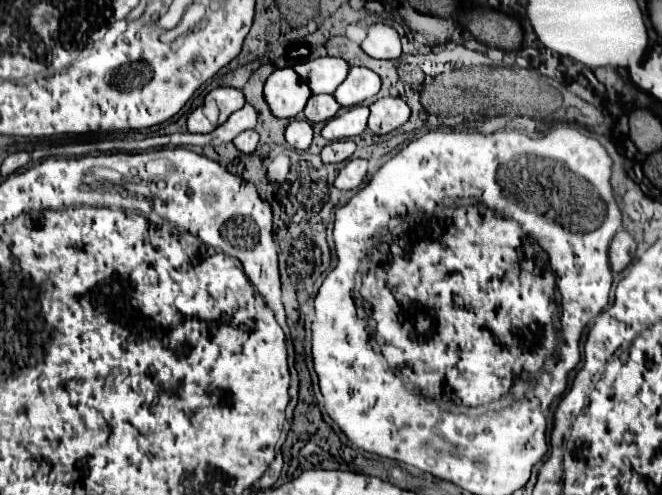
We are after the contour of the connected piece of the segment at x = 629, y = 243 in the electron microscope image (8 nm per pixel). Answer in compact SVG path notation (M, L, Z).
M618 230L616 236L612 238L610 252L608 252L610 254L610 268L614 272L622 272L630 264L632 256L634 256L634 250L636 250L634 238L628 232Z

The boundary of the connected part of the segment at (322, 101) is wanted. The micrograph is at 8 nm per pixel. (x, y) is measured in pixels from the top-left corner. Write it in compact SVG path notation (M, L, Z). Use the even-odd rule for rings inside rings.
M318 94L318 96L312 96L304 108L304 116L310 120L310 122L326 122L330 118L334 118L340 110L340 104L336 102L334 96L328 96L328 94Z

